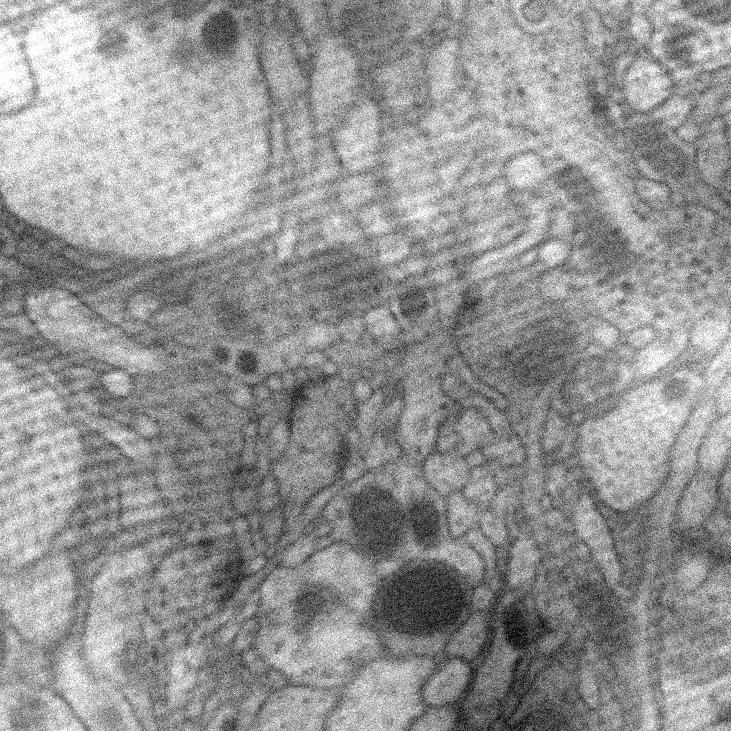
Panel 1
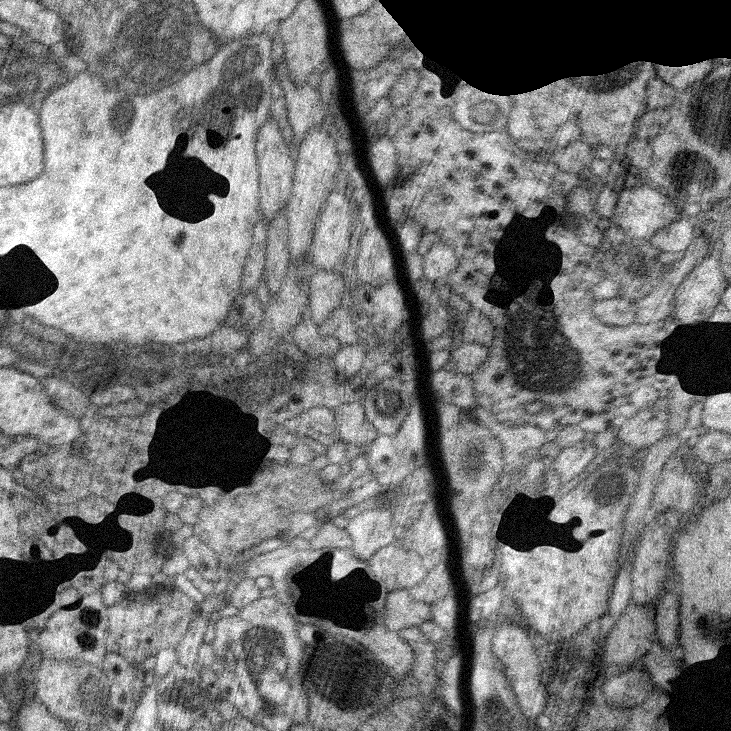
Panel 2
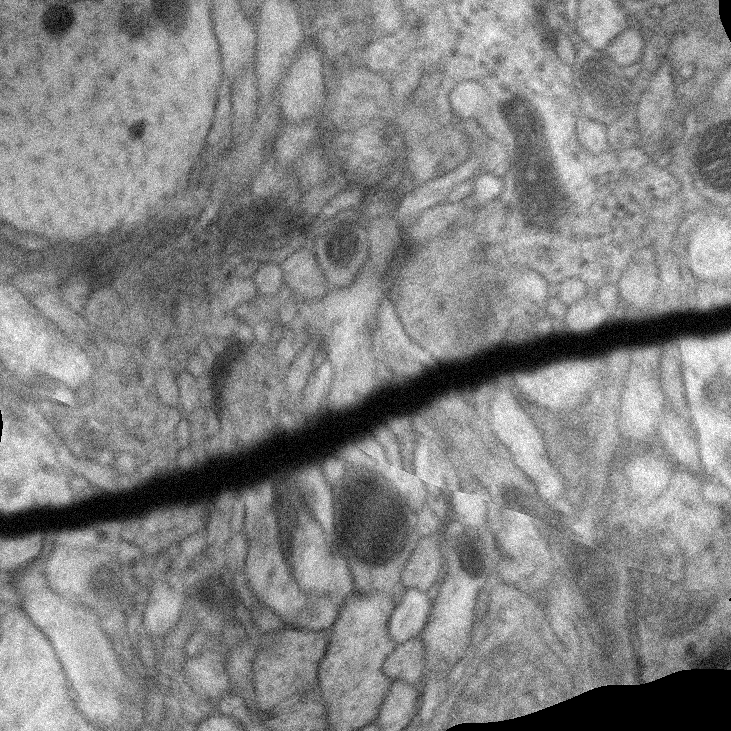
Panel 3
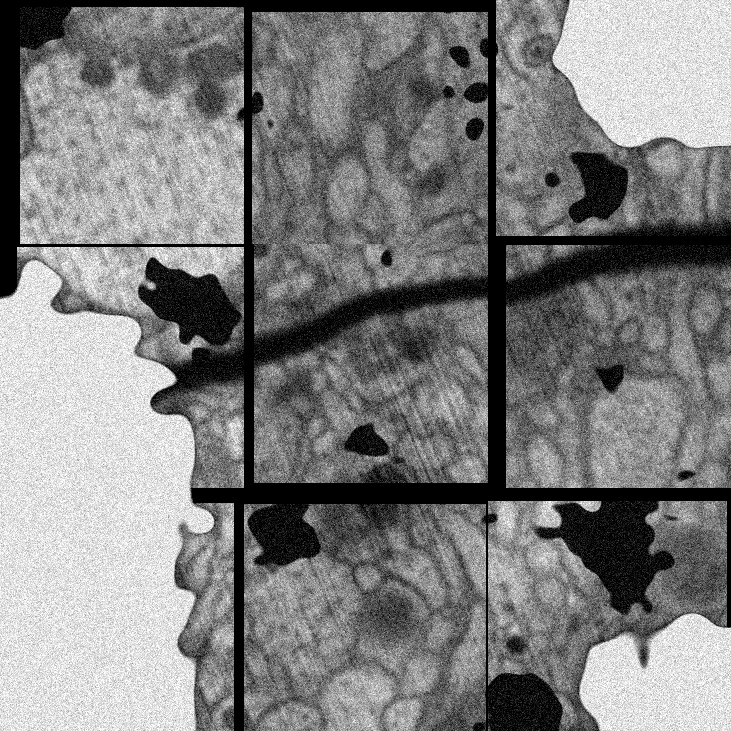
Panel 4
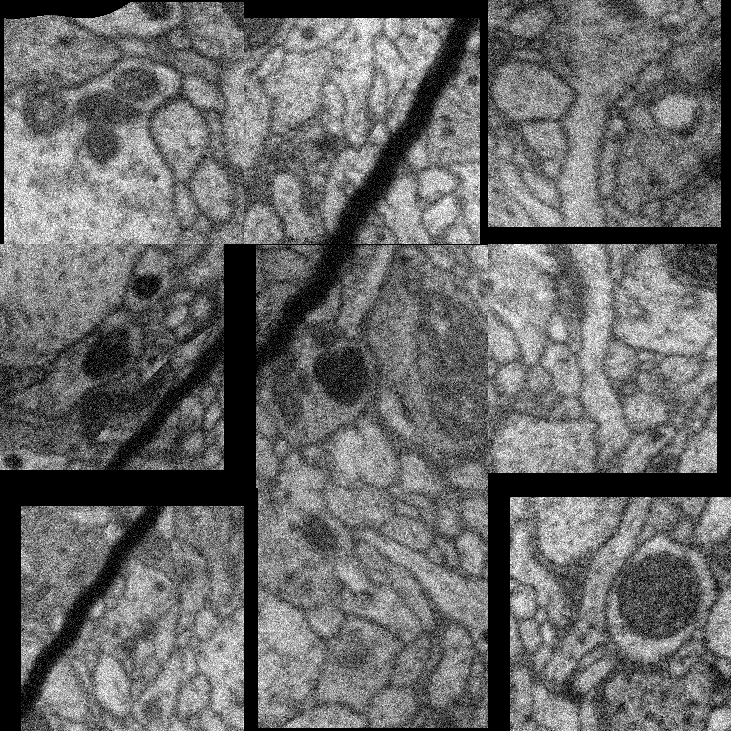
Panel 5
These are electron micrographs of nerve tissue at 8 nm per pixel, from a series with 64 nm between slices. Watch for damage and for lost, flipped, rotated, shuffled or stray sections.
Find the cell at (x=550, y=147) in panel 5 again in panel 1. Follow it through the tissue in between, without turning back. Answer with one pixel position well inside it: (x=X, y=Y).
(x=676, y=110)

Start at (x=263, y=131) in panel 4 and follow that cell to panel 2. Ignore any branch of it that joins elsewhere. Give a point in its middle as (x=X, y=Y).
(x=277, y=172)

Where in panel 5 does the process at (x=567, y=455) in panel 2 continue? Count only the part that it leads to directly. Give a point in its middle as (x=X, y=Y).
(x=563, y=365)

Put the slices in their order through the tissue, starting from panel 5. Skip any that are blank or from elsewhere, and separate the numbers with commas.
5, 4, 1, 3, 2

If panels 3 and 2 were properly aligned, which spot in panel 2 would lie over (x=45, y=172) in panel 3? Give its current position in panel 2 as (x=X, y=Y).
(x=84, y=271)

